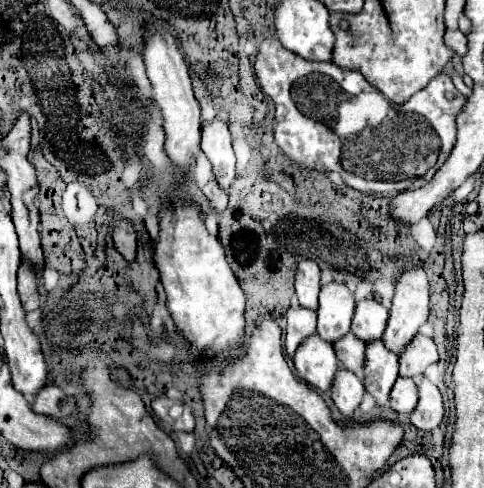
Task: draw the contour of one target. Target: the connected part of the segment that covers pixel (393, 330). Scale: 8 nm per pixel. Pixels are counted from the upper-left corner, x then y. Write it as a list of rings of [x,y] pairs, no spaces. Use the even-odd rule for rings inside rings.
[[[420,265],[406,269],[398,277],[388,327],[382,335],[388,349],[400,353],[410,343],[418,327],[428,319],[428,301],[430,281],[426,271]]]

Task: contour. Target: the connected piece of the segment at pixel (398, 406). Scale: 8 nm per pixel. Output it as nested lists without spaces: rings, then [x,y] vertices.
[[[398,377],[392,387],[392,393],[390,393],[390,407],[398,415],[406,417],[416,407],[416,401],[418,401],[418,395],[416,395],[414,381],[410,377]]]

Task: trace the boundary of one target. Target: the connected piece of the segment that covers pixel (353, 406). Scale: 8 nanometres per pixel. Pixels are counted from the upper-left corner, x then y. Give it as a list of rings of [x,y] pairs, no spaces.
[[[338,369],[332,381],[332,401],[340,409],[344,417],[352,417],[362,401],[364,385],[356,373],[348,373],[348,369]]]

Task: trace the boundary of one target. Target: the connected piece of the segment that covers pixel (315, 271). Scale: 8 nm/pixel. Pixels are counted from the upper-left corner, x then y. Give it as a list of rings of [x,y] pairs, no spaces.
[[[300,261],[296,267],[296,295],[300,305],[308,309],[318,309],[320,293],[320,269],[314,261]]]

